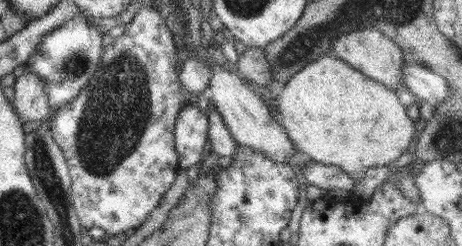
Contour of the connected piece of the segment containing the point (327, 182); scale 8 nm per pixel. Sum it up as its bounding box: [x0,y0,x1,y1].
[302,160,358,192]

